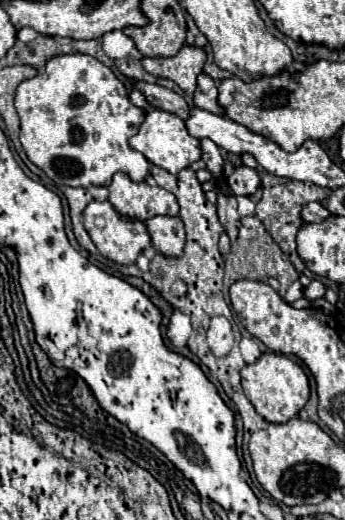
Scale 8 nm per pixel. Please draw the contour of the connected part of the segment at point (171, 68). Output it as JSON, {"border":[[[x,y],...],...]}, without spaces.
{"border":[[[185,45],[175,57],[167,59],[141,59],[141,65],[147,73],[155,77],[171,79],[179,85],[179,89],[187,95],[193,95],[197,89],[197,75],[201,73],[205,63],[205,51],[199,47]]]}

